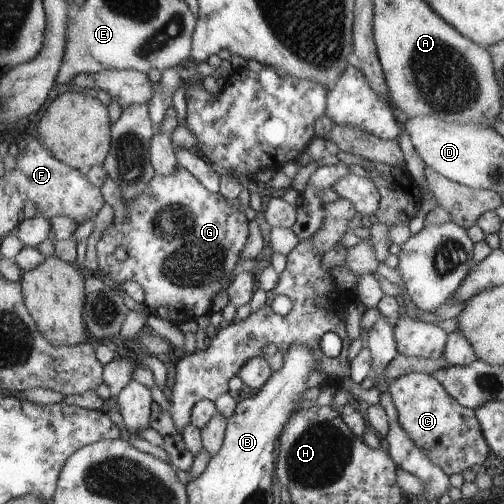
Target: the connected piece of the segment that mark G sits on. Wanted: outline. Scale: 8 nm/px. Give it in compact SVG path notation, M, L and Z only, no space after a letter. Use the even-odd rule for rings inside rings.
M179 167L172 174L154 175L146 184L144 192L126 206L126 218L122 224L112 222L104 228L96 247L98 267L102 278L114 285L126 280L134 280L145 292L145 306L150 313L164 318L168 322L176 322L184 327L194 324L199 316L210 315L214 298L222 288L228 286L232 270L240 260L240 252L248 240L248 218L244 209L234 210L230 202L218 193L210 192L192 176L188 170ZM118 248L126 250L126 260L116 260L114 252Z

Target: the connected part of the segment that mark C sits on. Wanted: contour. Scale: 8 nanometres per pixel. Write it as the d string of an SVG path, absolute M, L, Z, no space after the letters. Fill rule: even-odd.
M410 372L391 382L388 392L396 407L400 428L448 476L484 465L491 450L474 411L454 400L434 376Z

